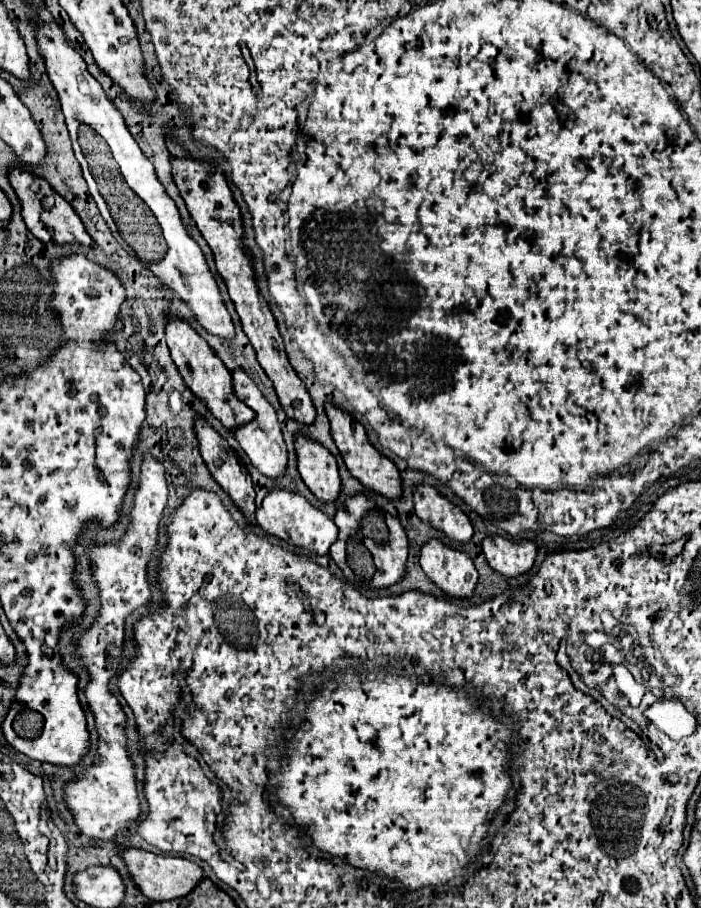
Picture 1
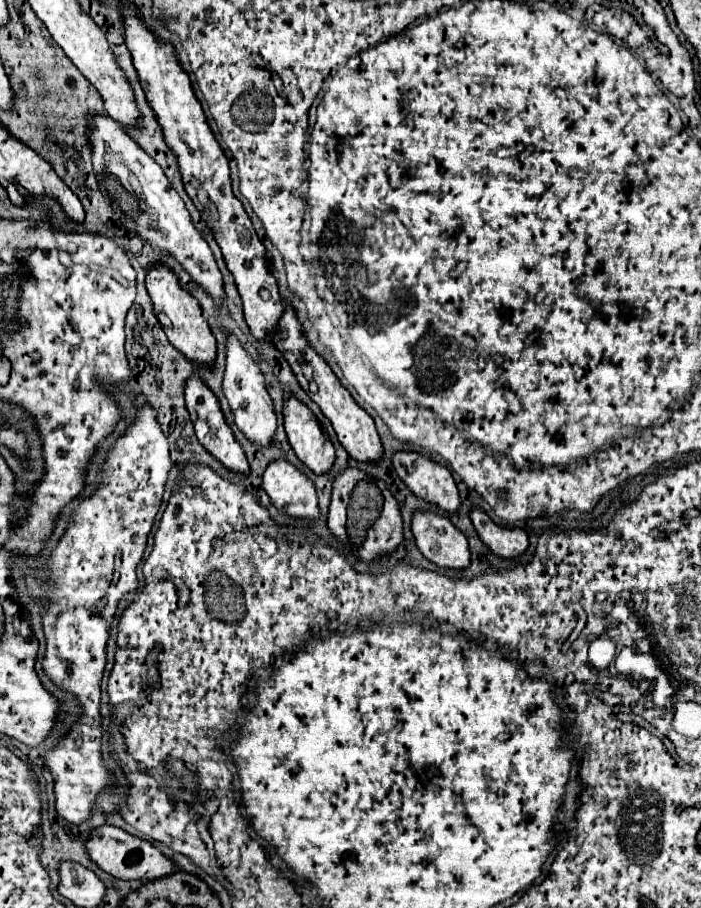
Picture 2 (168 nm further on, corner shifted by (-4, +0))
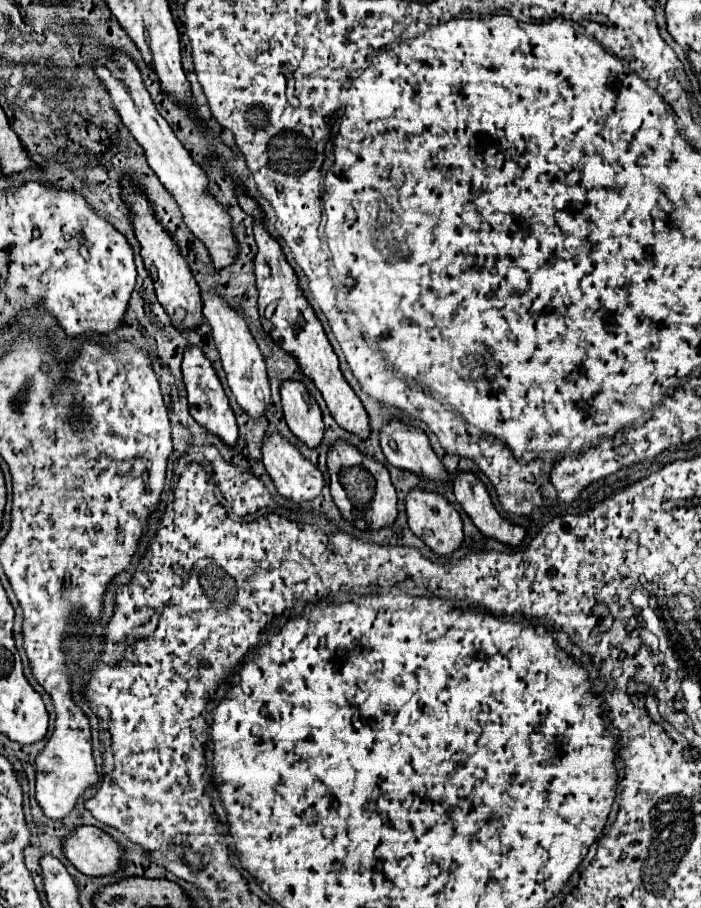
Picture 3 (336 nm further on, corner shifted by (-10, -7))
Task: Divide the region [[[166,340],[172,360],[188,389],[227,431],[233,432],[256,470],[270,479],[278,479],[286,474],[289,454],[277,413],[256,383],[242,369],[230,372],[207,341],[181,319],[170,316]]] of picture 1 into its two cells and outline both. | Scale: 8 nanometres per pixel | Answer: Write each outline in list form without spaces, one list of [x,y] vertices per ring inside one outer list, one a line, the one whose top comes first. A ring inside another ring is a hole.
[[[170,316],[166,328],[166,340],[172,360],[188,389],[194,393],[195,398],[198,398],[203,406],[207,407],[210,414],[218,419],[223,427],[226,427],[227,431],[233,432],[237,430],[237,427],[254,420],[254,410],[240,401],[234,393],[232,372],[221,363],[221,359],[215,355],[207,341],[202,339],[188,323]]]
[[[237,368],[235,371],[232,371],[232,383],[234,393],[236,393],[238,399],[246,403],[255,412],[254,420],[237,427],[237,430],[233,431],[236,441],[238,441],[243,451],[246,452],[247,457],[249,457],[252,465],[256,467],[256,470],[262,473],[261,475],[270,477],[270,479],[282,477],[288,469],[289,454],[274,406],[266,400],[256,383],[248,377],[244,370]]]

